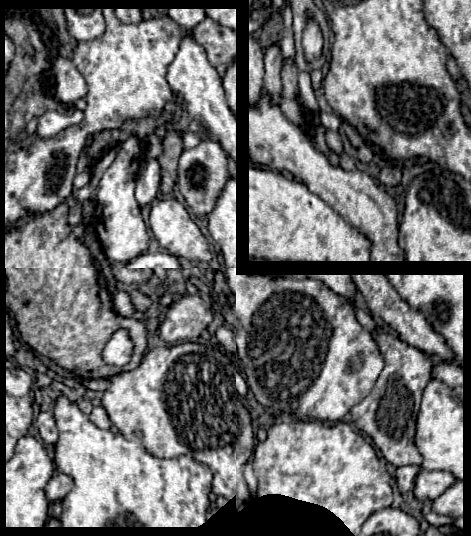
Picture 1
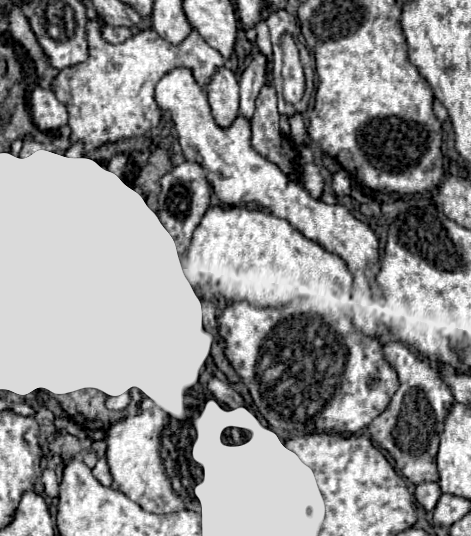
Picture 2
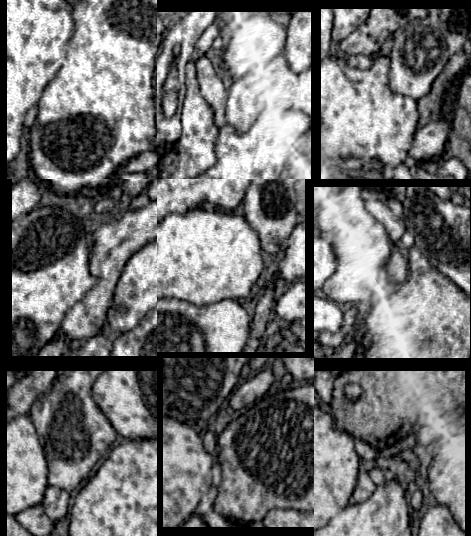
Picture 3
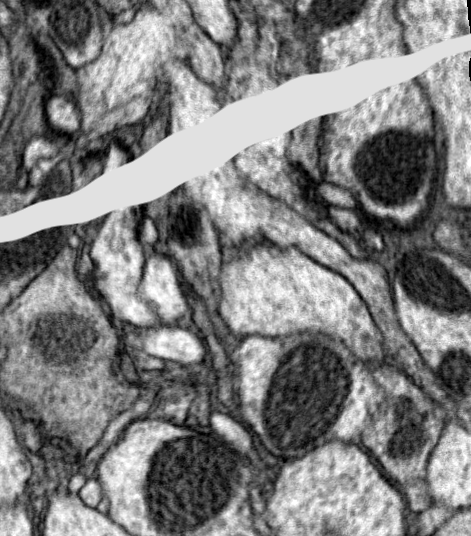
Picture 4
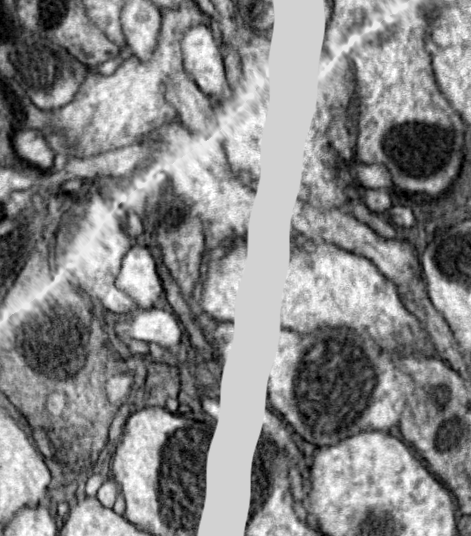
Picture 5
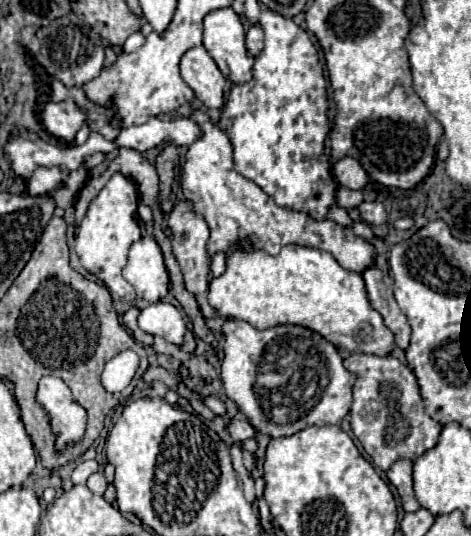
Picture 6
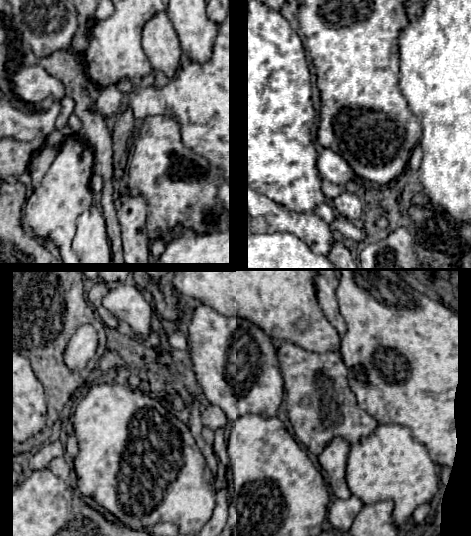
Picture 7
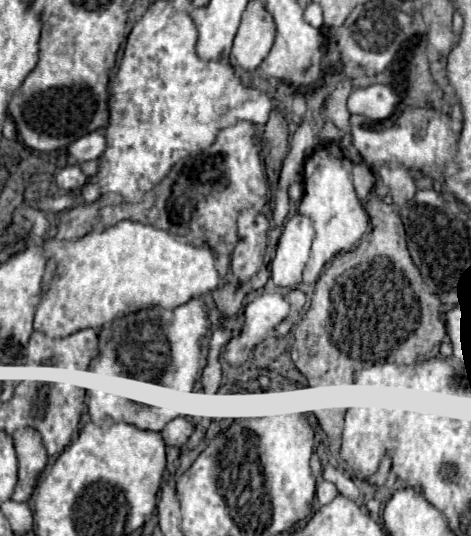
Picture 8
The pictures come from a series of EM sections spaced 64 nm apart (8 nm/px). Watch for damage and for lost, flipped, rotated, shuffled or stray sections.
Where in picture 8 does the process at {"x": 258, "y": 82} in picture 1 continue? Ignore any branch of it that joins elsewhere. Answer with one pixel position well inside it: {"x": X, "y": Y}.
{"x": 255, "y": 36}

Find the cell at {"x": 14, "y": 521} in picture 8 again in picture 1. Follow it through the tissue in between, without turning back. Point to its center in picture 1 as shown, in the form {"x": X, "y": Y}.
{"x": 429, "y": 486}

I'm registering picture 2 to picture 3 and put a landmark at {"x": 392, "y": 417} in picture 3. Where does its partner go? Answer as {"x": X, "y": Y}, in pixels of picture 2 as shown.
{"x": 77, "y": 401}

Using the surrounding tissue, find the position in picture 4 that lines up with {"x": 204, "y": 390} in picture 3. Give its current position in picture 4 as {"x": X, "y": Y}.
{"x": 282, "y": 426}

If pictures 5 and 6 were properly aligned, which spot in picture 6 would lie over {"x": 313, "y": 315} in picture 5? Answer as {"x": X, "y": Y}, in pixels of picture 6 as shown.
{"x": 274, "y": 307}

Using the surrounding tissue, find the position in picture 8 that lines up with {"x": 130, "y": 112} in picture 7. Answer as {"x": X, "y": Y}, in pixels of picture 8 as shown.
{"x": 272, "y": 118}

